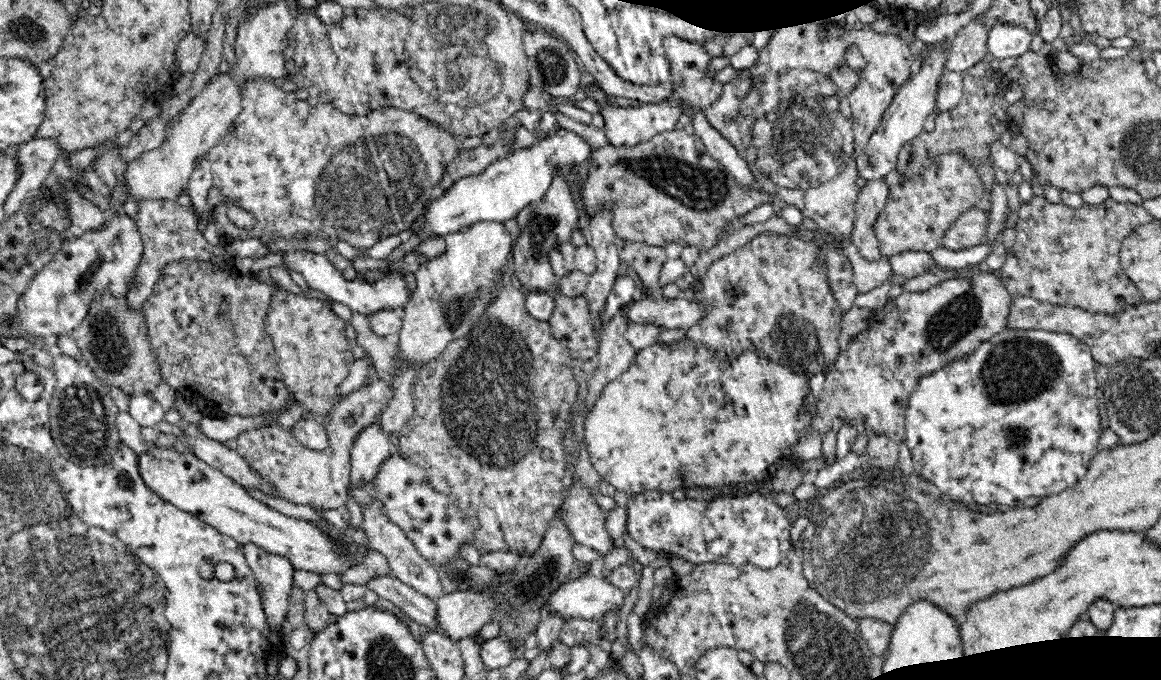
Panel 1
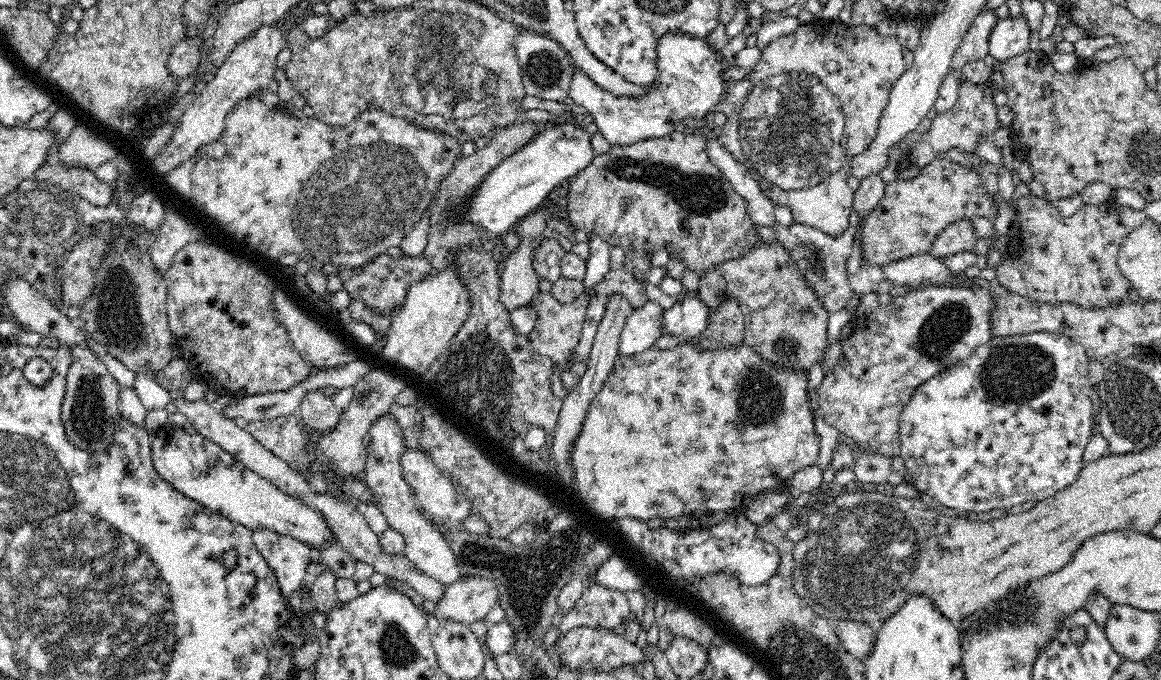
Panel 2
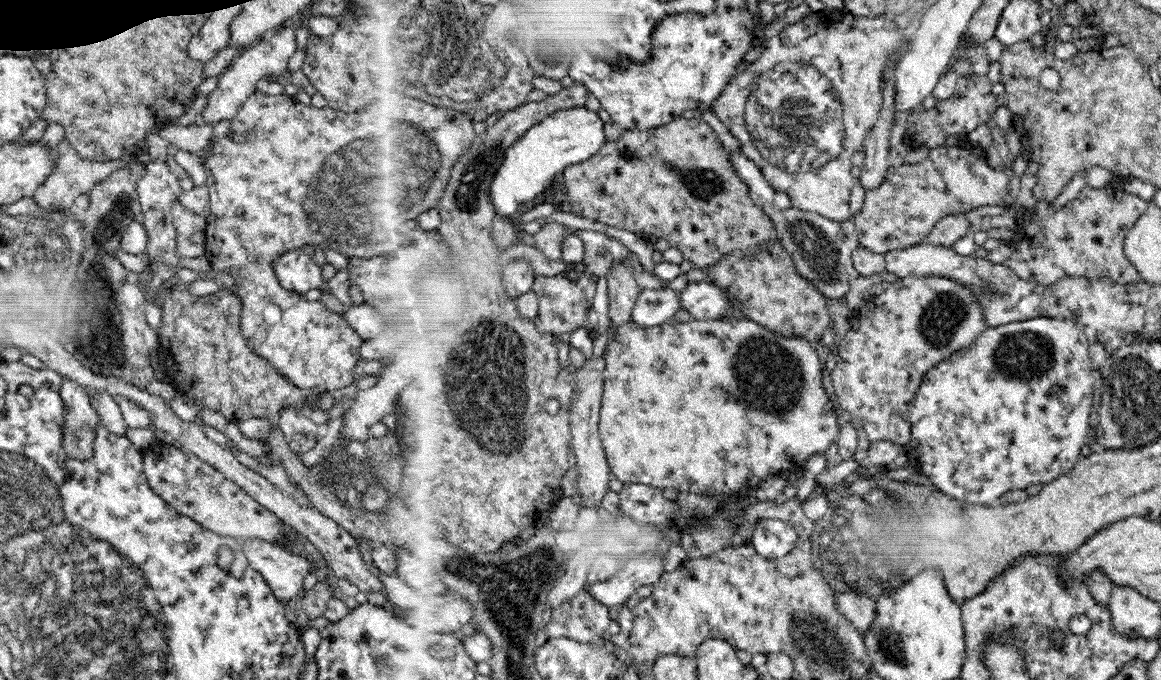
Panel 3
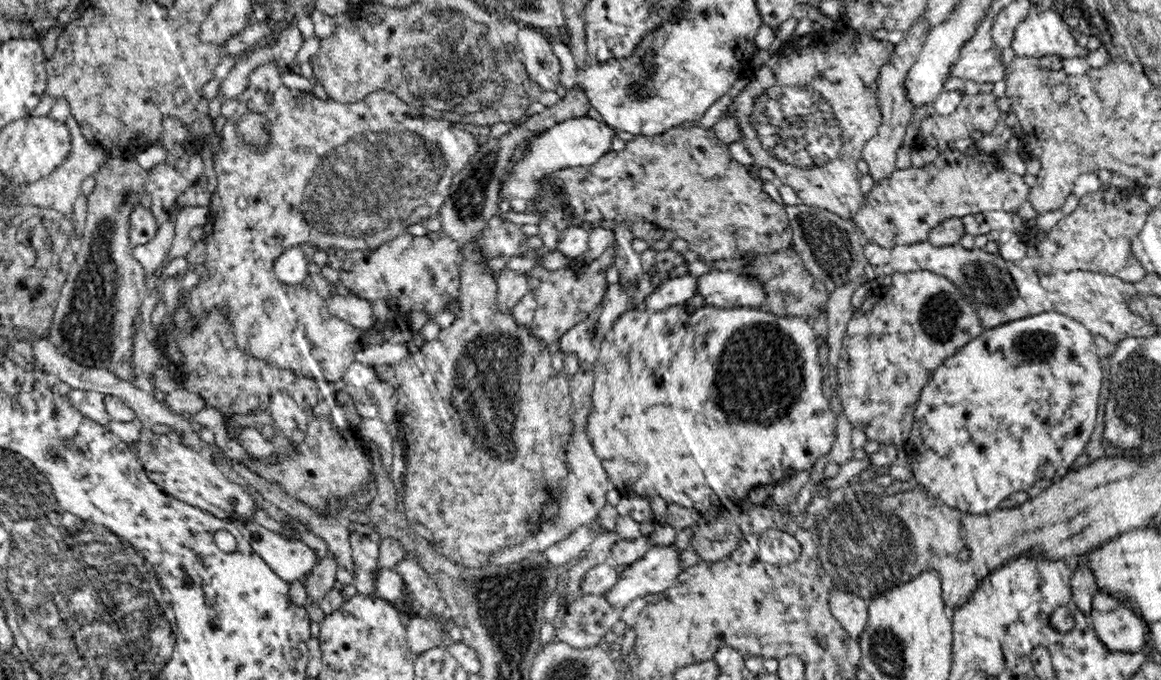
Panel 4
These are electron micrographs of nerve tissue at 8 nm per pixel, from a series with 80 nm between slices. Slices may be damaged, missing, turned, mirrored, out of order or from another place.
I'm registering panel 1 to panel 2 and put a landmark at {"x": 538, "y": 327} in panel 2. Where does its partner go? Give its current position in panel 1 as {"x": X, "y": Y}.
{"x": 548, "y": 315}

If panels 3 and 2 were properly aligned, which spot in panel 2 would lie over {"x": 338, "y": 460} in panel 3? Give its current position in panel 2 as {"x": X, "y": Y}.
{"x": 353, "y": 434}

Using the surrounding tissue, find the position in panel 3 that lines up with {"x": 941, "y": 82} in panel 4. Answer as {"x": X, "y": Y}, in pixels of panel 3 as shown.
{"x": 934, "y": 67}

